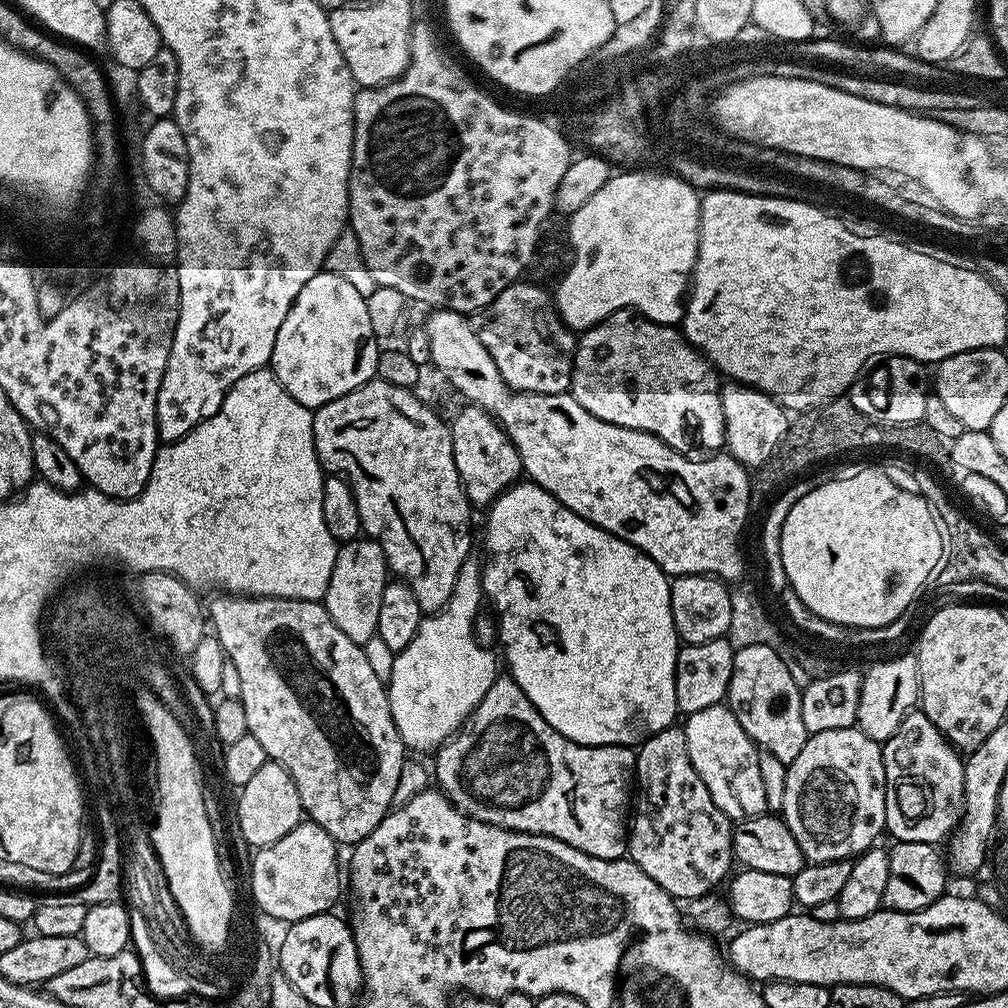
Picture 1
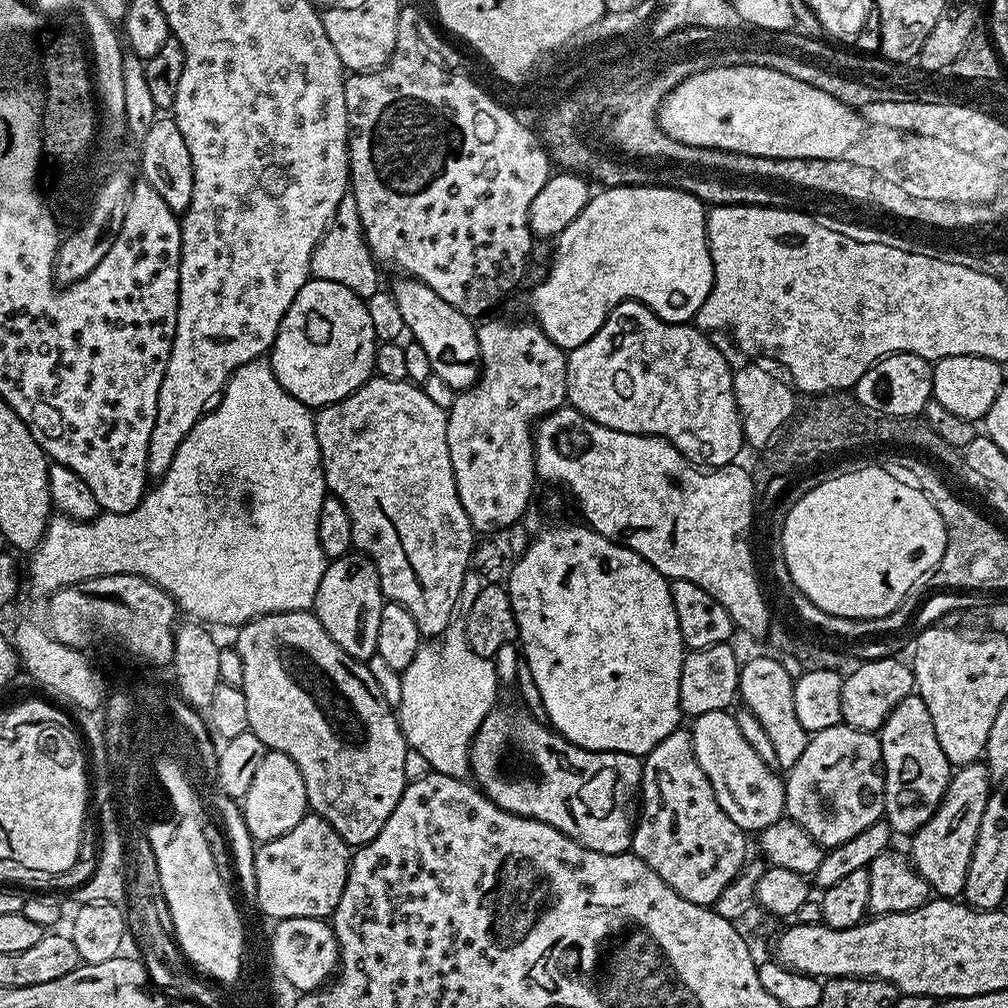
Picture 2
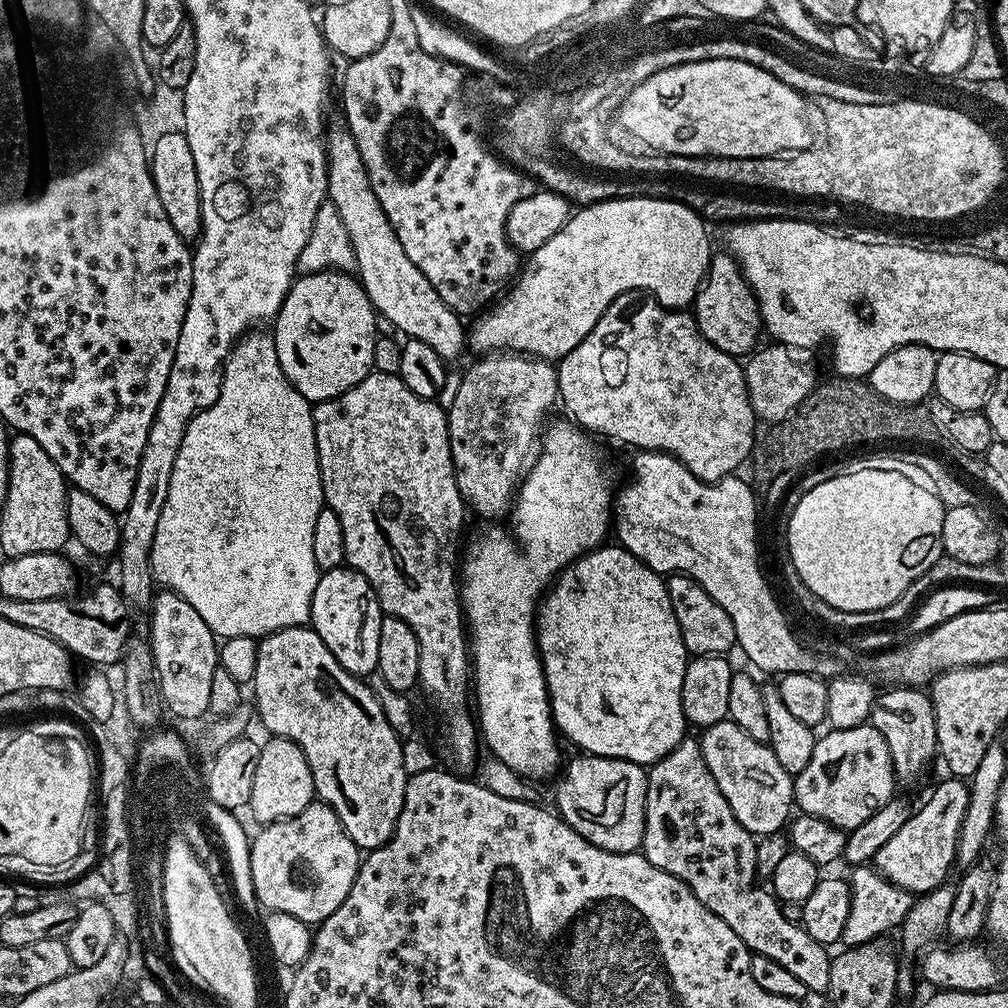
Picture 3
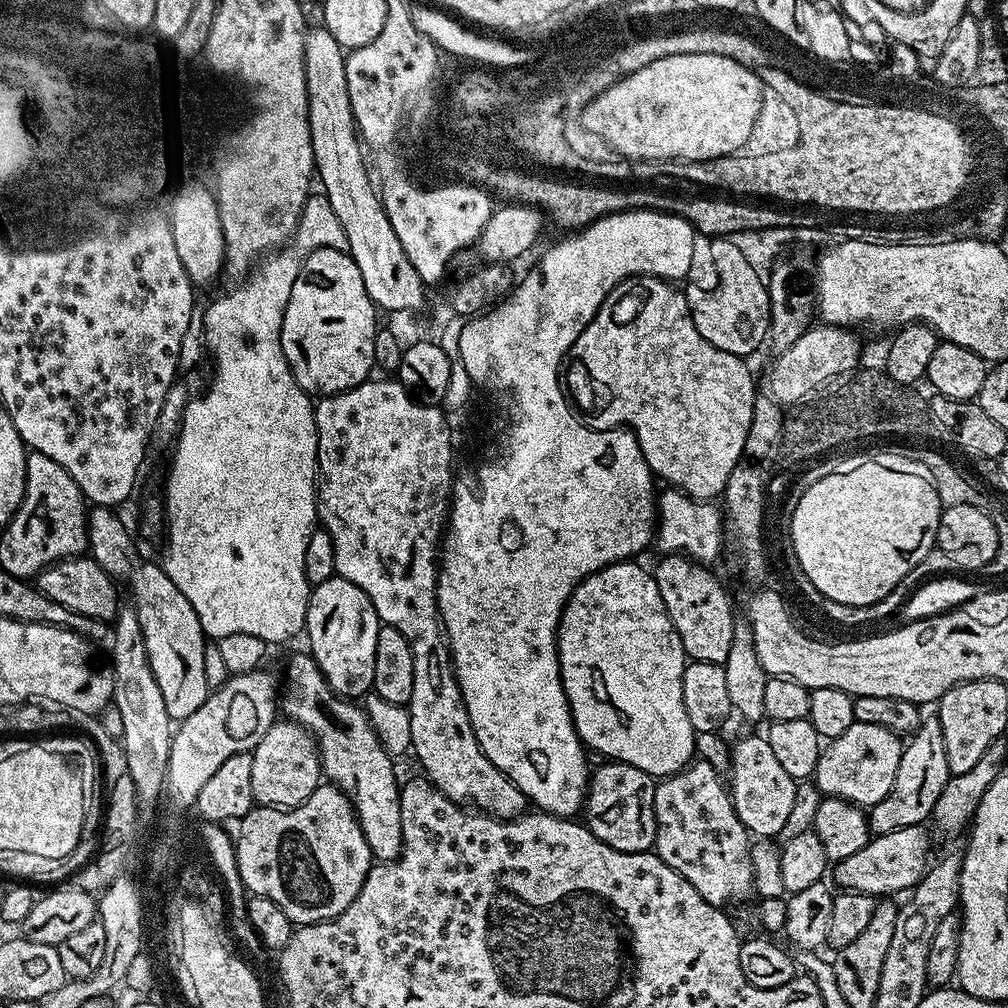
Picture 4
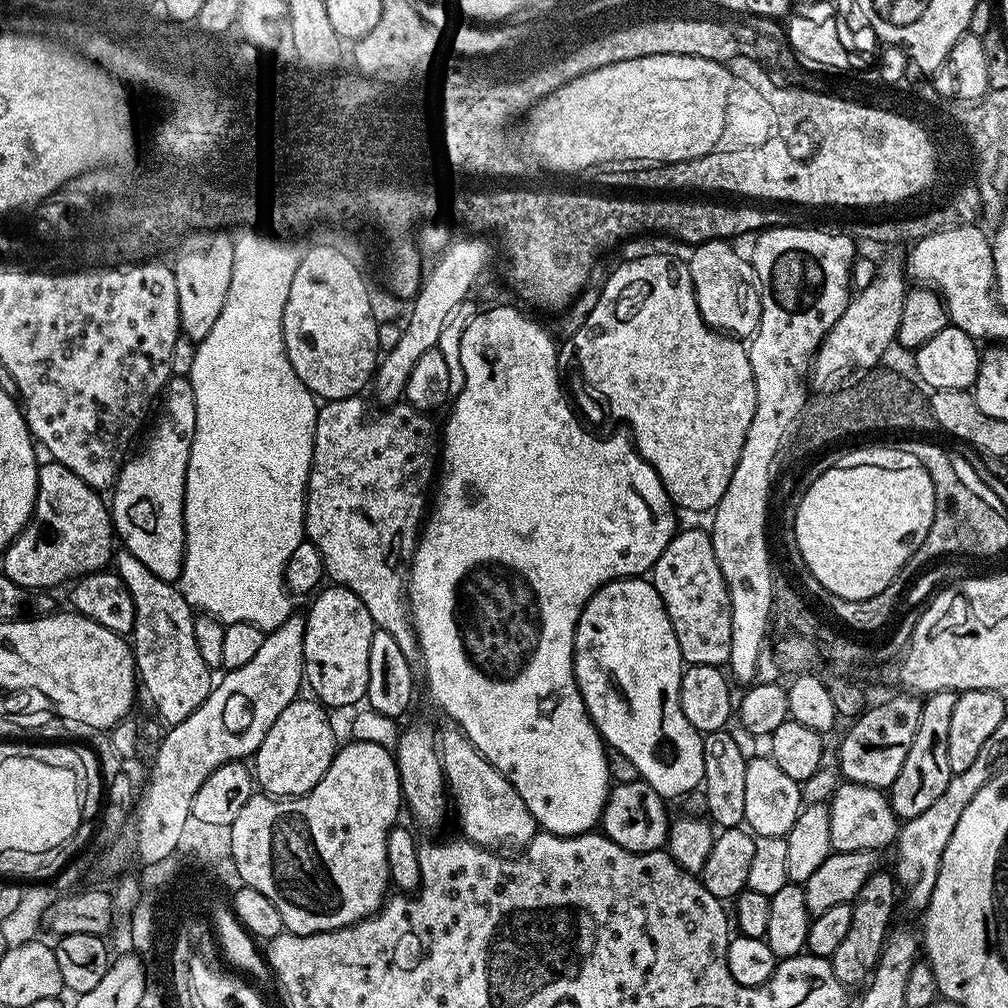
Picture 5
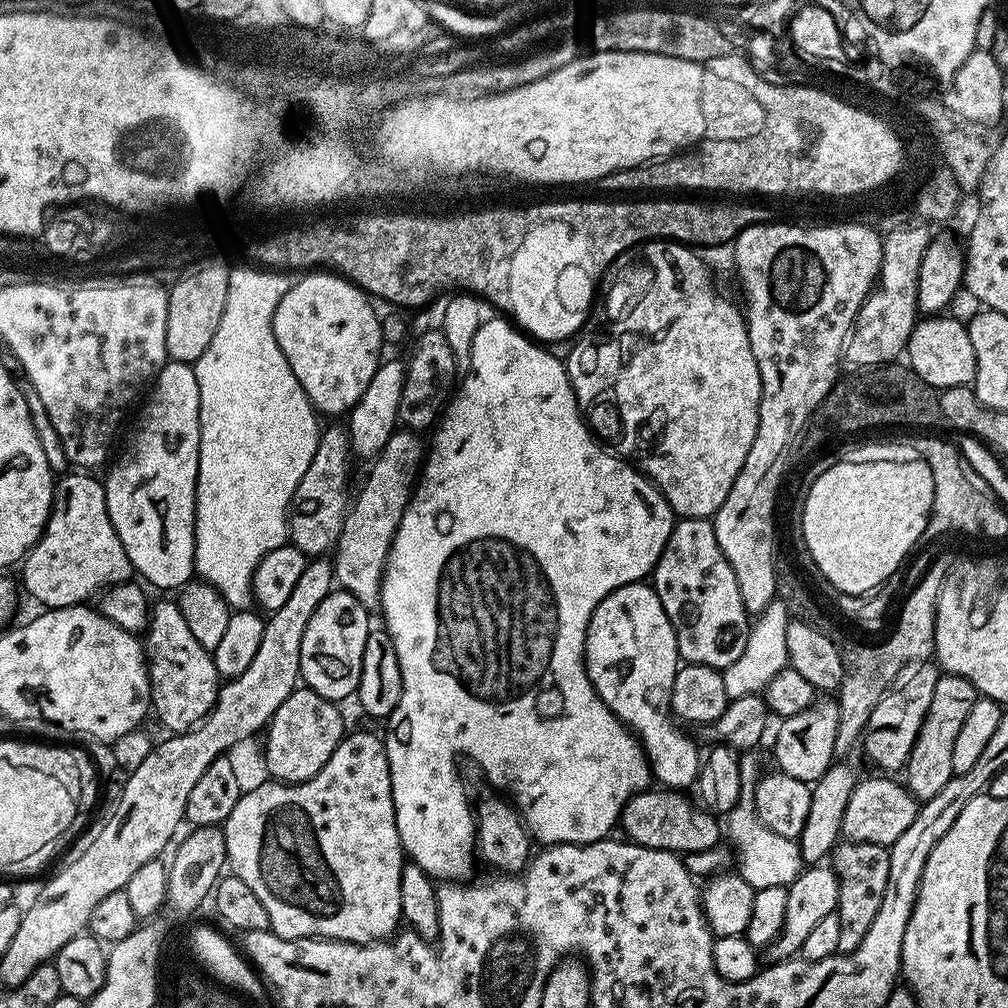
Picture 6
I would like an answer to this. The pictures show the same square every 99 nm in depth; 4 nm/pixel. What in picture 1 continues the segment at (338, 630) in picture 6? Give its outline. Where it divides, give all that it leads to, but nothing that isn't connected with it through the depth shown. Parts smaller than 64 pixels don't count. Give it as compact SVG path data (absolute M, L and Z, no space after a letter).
M357 538L341 543L337 547L336 557L334 558L334 570L330 574L330 582L322 603L324 609L330 614L334 626L338 626L338 630L342 630L342 634L346 634L346 638L350 638L350 642L367 646L370 638L376 635L378 614L382 607L382 590L389 582L390 573L388 571L388 563L386 562L386 554L376 540Z

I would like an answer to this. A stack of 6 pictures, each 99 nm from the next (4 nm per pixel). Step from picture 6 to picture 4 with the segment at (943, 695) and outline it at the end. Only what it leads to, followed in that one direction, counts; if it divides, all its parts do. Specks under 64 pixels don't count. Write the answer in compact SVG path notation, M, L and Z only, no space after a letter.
M925 715L909 740L912 741L903 745L890 794L886 794L882 802L872 805L867 813L868 831L872 836L890 834L894 830L902 830L915 824L923 825L931 817L934 802L938 802L938 794L942 794L948 781L950 773L939 715Z

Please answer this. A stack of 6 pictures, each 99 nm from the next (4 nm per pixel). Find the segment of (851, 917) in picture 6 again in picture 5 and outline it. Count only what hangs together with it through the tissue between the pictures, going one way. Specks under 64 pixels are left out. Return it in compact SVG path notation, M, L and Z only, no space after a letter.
M877 870L874 875L866 878L862 890L858 890L855 900L851 903L850 930L830 958L832 973L845 986L860 983L863 985L872 979L872 972L876 969L880 952L884 949L884 942L888 939L890 929L893 927L891 926L892 915L896 912L896 904L898 908L898 885L891 871Z

